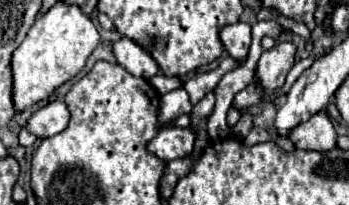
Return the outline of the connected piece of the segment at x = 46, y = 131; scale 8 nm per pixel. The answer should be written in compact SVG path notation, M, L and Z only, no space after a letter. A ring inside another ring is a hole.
M54 100L42 106L40 110L36 110L26 120L26 128L38 138L48 138L62 132L68 126L68 120L70 120L70 112L66 104L60 100Z

